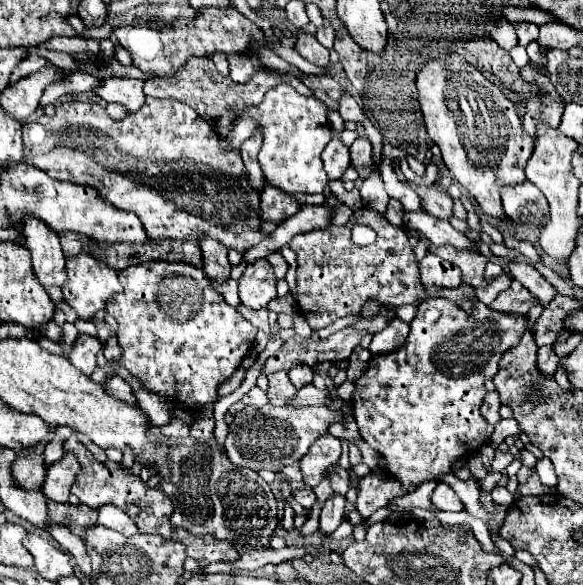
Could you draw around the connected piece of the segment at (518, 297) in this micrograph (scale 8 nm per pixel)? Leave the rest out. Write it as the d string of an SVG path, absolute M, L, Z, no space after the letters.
M512 280L512 286L504 292L498 294L498 298L490 304L490 308L494 310L502 310L502 312L518 312L524 314L528 312L532 306L536 306L536 300L518 280Z

